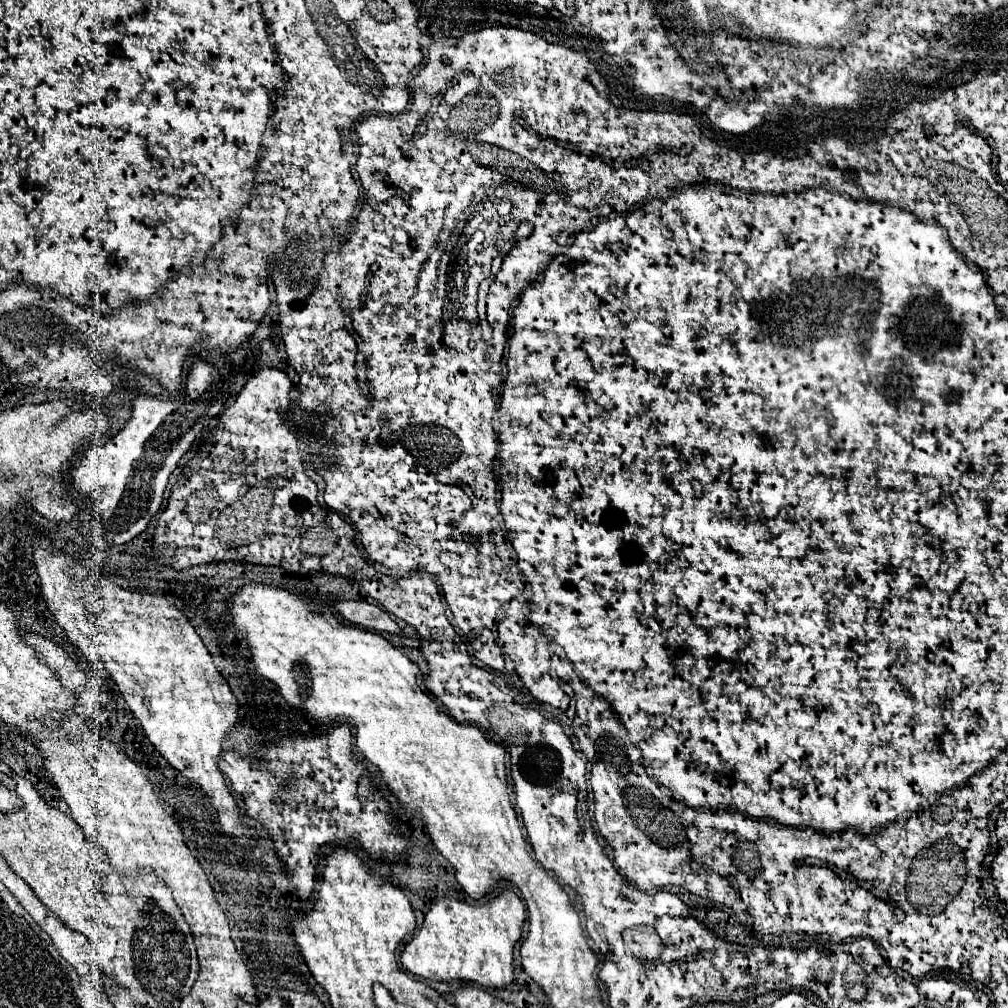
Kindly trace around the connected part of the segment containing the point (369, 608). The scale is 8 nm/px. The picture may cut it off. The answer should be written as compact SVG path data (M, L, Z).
M345 600L345 602L333 602L333 610L349 624L361 626L365 630L373 632L391 632L399 634L399 626L389 618L389 614L365 600Z

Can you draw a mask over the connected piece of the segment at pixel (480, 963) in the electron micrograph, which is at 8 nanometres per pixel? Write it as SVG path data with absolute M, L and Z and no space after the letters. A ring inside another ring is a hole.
M505 888L499 896L485 900L481 906L471 906L465 900L439 900L431 906L429 914L425 916L425 922L423 922L421 930L413 936L411 942L405 944L405 950L401 952L401 964L409 974L415 974L415 976L421 976L421 978L427 978L427 980L435 980L435 982L473 982L473 984L479 984L483 988L507 988L507 986L513 984L513 948L523 938L523 922L525 922L525 906L523 906L523 902L519 900L519 896L515 894L513 888Z

